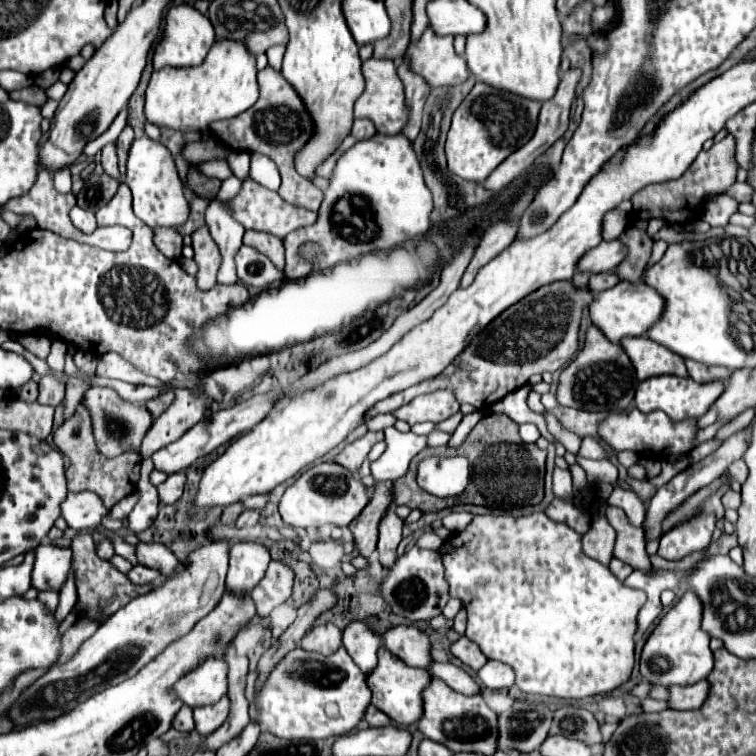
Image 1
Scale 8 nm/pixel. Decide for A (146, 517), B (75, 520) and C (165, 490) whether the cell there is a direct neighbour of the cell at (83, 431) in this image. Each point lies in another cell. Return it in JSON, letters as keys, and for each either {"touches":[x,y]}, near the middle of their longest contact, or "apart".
{"A":{"touches":[139,474]},"B":{"touches":[92,492]},"C":"apart"}

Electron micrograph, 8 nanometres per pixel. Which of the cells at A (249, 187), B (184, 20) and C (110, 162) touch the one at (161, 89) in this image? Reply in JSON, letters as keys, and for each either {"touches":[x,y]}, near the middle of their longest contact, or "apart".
{"A":"apart","B":{"touches":[189,66]},"C":"apart"}

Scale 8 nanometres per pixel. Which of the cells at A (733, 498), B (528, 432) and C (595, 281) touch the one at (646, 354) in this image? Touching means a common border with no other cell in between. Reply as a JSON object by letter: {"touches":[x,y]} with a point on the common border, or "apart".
{"A":"apart","B":"apart","C":"apart"}

